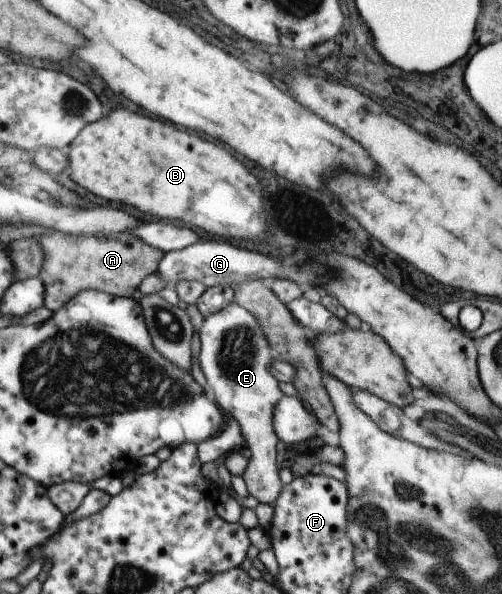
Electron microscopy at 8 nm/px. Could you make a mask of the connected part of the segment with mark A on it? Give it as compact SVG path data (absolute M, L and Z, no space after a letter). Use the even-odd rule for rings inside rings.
M53 231L39 236L39 241L45 245L48 254L44 272L40 275L48 286L46 306L54 312L63 309L87 289L107 291L117 297L133 297L143 281L157 271L159 261L165 255L134 232L98 236Z

